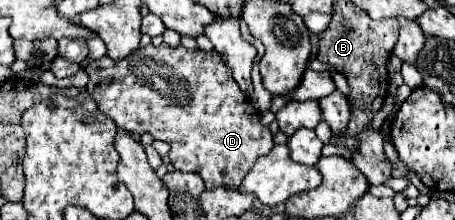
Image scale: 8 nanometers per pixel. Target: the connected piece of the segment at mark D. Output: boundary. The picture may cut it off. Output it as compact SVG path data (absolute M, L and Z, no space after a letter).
M149 44L145 48L137 48L135 54L119 62L109 56L93 60L85 70L89 74L87 90L103 114L113 118L119 128L139 134L149 132L155 140L171 144L169 158L173 166L181 172L199 172L205 180L207 190L217 186L237 188L255 160L275 146L269 128L259 122L259 110L255 110L251 98L239 88L231 76L231 68L223 62L217 50L187 50L183 44L161 44L155 48Z

